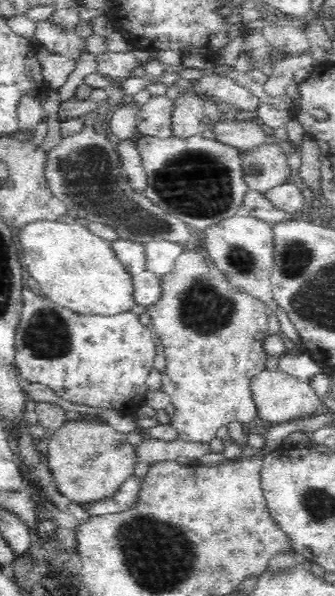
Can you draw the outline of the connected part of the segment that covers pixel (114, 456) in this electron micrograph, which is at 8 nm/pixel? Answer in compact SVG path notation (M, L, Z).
M67 421L46 443L48 466L57 490L71 502L92 503L110 498L134 474L136 446L128 442L126 434L104 422Z

